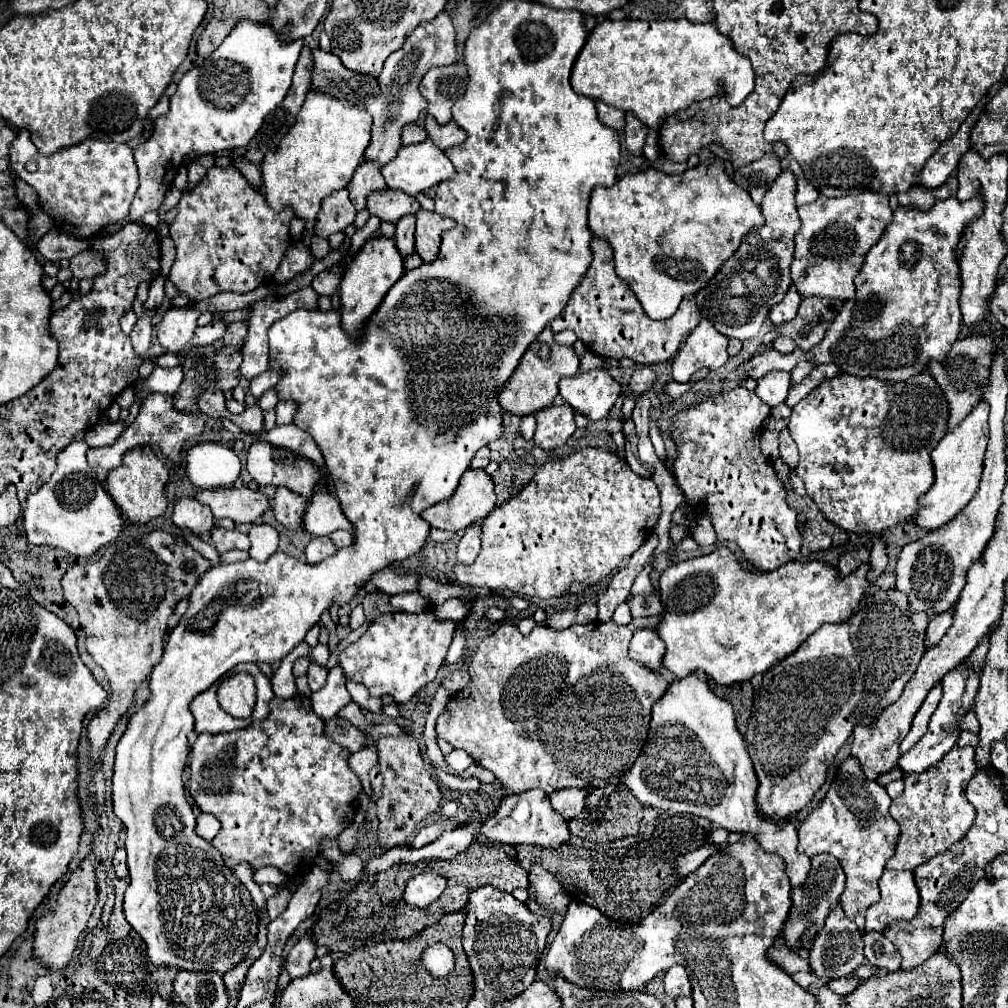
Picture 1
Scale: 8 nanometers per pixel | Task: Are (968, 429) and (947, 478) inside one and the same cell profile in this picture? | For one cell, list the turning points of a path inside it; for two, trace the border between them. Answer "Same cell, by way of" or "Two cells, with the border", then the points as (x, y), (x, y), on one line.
Same cell, by way of (959, 473)

